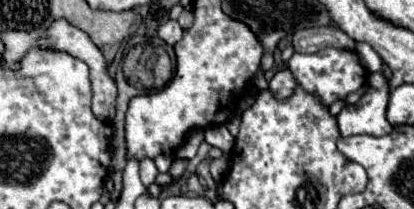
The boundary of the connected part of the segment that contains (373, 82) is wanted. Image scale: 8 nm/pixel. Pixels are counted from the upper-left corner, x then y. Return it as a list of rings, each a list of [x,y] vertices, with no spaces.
[[[383,74],[369,76],[369,90],[357,104],[345,106],[339,116],[341,136],[353,134],[369,134],[369,136],[385,136],[393,130],[393,126],[385,118],[389,100],[389,86]]]

